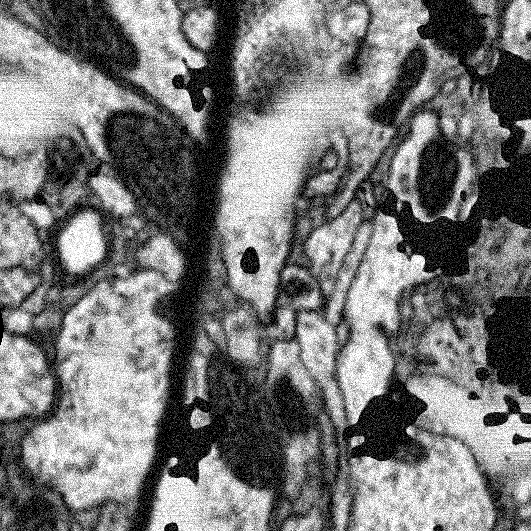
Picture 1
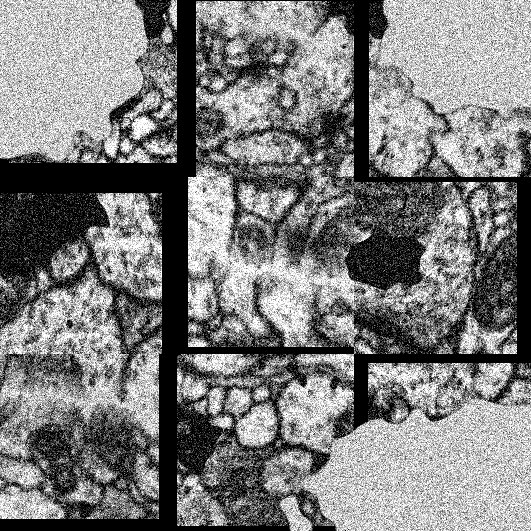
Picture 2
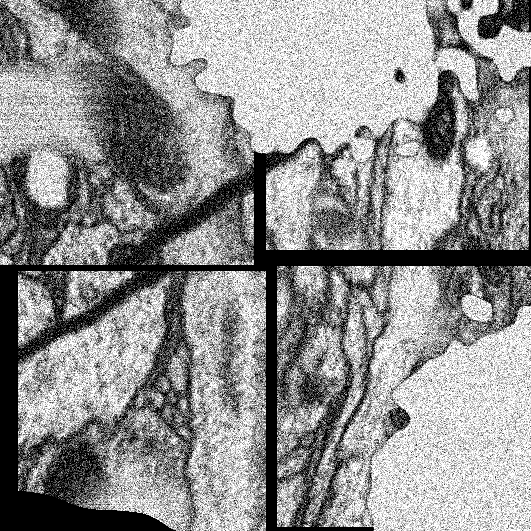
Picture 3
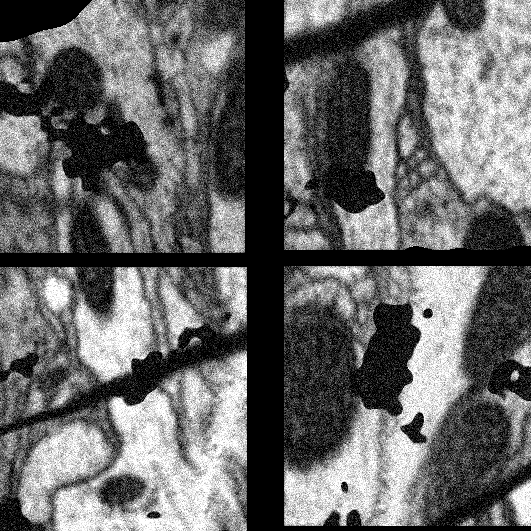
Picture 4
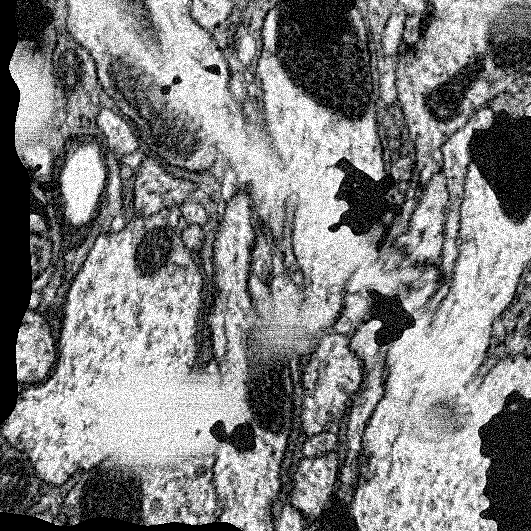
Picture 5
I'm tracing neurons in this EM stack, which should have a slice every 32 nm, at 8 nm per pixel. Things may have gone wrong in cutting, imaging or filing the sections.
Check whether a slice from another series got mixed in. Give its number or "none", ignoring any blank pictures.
2

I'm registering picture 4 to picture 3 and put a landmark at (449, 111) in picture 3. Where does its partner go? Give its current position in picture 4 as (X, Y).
(74, 236)

